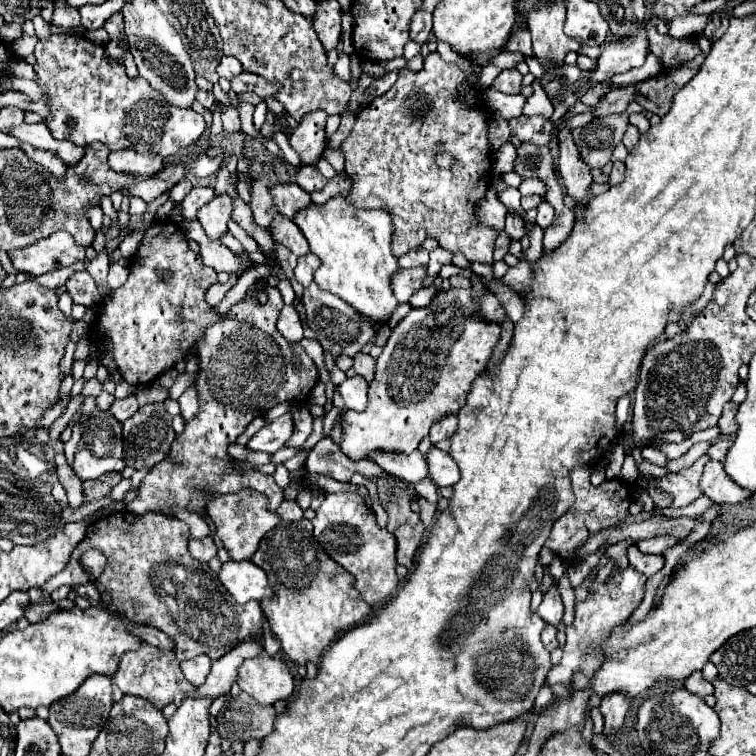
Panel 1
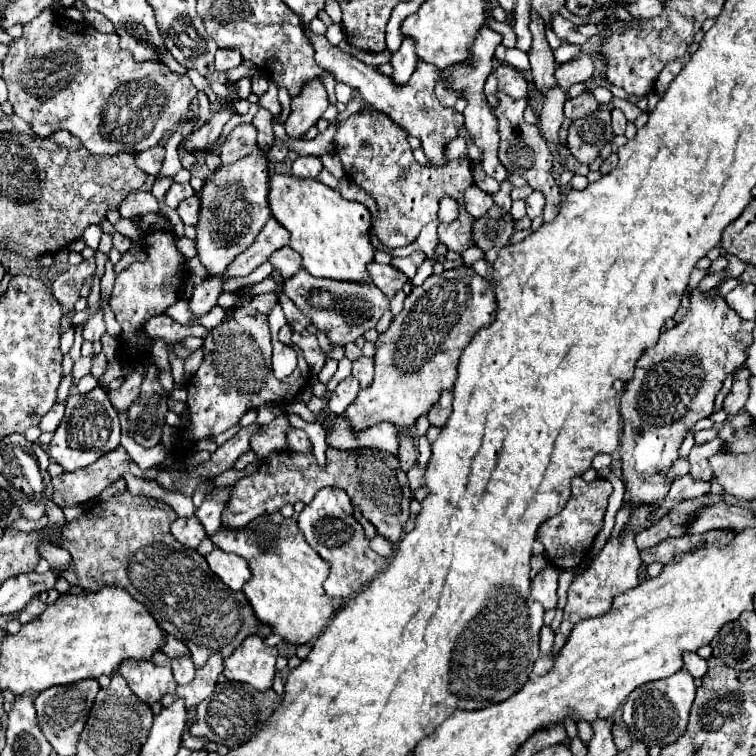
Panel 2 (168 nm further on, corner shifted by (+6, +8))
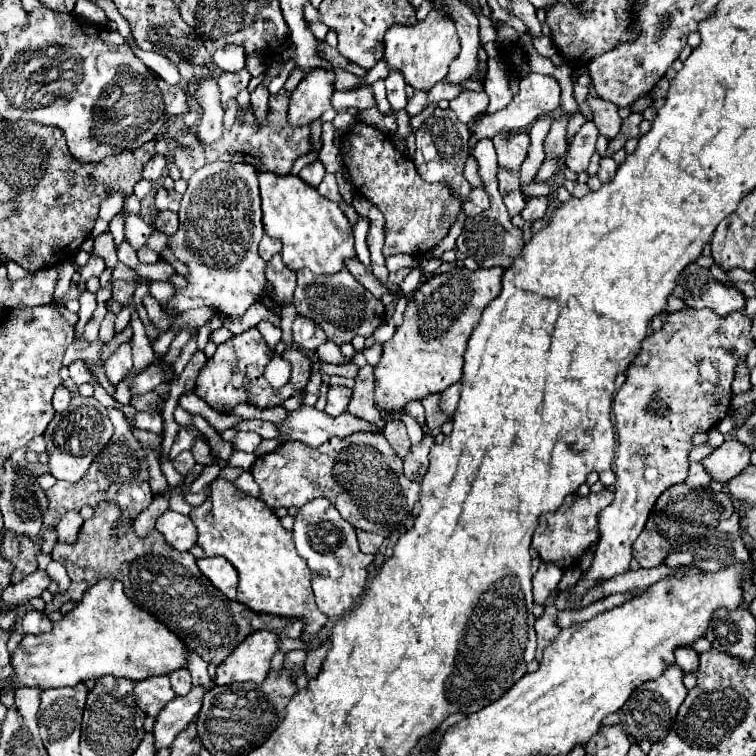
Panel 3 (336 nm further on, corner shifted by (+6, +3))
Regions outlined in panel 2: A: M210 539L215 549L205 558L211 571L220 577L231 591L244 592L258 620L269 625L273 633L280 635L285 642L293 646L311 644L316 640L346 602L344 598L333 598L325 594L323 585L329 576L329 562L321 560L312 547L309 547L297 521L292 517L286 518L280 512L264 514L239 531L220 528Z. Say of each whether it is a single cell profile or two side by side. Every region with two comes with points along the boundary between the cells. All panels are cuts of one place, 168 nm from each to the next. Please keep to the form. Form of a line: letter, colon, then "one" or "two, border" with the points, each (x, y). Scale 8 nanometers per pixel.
A: two, border (215, 548), (238, 554), (247, 562), (251, 576), (241, 590)

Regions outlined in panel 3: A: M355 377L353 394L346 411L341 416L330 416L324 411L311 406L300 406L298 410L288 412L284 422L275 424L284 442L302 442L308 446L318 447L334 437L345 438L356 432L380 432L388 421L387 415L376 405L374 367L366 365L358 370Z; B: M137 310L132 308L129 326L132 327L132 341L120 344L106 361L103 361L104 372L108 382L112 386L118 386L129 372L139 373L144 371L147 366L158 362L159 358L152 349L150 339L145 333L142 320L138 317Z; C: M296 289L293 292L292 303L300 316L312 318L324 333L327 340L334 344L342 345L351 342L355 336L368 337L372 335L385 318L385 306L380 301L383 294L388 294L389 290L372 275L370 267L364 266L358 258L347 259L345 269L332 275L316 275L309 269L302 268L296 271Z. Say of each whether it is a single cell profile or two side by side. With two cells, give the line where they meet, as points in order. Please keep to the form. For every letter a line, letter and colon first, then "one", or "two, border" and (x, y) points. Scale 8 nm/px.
A: two, border (345, 412), (374, 424), (380, 430)
B: two, border (131, 341), (132, 356), (133, 370)
C: two, border (345, 269), (362, 284), (379, 299)

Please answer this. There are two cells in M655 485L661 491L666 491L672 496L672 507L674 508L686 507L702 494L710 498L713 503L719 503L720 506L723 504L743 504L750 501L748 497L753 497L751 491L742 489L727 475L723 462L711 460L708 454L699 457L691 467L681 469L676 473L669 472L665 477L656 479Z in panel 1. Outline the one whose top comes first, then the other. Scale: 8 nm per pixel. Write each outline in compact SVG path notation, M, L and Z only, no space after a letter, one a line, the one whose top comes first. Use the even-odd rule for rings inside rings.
M705 454L699 457L691 467L681 469L676 473L669 472L665 477L655 480L657 488L672 496L672 507L686 507L703 494L700 490L700 478L704 464L710 460L708 454Z
M710 460L704 464L702 476L700 478L700 490L713 503L723 504L743 504L753 497L751 491L746 491L727 475L723 462Z

